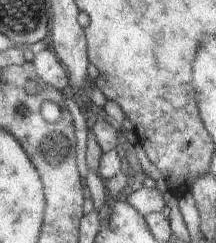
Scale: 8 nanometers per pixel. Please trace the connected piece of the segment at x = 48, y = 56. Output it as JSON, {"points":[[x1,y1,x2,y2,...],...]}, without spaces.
{"points":[[39,46,36,49,33,63,36,67,34,78,37,80,42,80,42,83,47,82,61,91,69,85,66,67,52,50]]}

